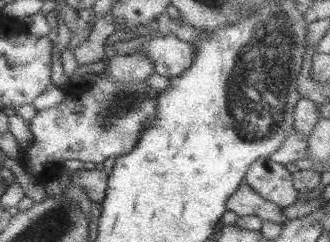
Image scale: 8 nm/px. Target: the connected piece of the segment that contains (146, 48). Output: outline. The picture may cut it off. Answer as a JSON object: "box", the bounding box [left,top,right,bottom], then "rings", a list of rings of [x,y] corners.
{"box":[135,32,195,77],"rings":[[[173,32],[154,34],[135,49],[135,53],[139,51],[149,57],[153,73],[162,77],[178,77],[192,65],[195,58],[194,46],[180,40]]]}

